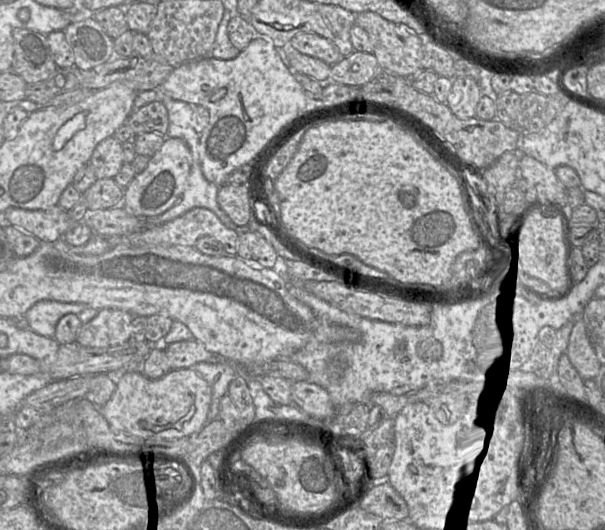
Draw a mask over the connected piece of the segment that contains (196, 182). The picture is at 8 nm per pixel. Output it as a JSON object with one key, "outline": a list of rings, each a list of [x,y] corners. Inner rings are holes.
{"outline":[[[196,159],[192,166],[187,185],[178,201],[165,213],[158,216],[146,217],[148,226],[160,225],[182,216],[193,208],[206,208],[211,210],[220,221],[229,229],[242,233],[249,230],[248,227],[236,225],[230,217],[221,209],[217,201],[220,186],[209,182],[203,175],[201,166]]]}

